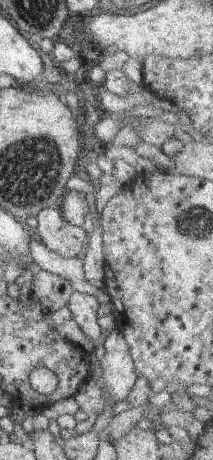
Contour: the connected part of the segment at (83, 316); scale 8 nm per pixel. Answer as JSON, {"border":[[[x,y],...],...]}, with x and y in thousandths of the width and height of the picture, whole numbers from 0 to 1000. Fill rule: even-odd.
{"border":[[[347,633],[315,663],[371,717],[441,750],[465,752],[455,743],[484,726],[484,715],[465,707],[460,674],[469,663],[455,648],[427,639]]]}

